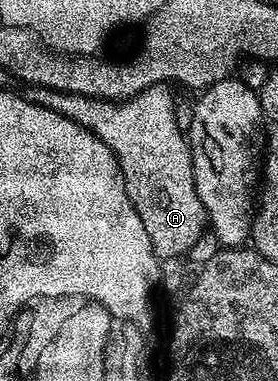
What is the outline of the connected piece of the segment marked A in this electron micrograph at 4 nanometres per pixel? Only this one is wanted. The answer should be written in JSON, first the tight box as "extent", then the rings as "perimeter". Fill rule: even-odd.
{"extent":[27,84,206,259],"perimeter":[[[157,84],[138,92],[132,98],[119,102],[110,102],[102,98],[87,98],[85,94],[60,93],[45,86],[29,86],[27,98],[42,108],[51,108],[58,116],[66,116],[82,128],[86,128],[106,148],[114,152],[120,165],[120,171],[126,184],[126,192],[130,204],[134,204],[134,212],[142,216],[142,224],[146,228],[146,236],[150,236],[150,244],[154,248],[157,259],[179,258],[187,255],[187,250],[196,246],[196,241],[206,234],[206,215],[204,205],[194,184],[194,168],[192,167],[192,148],[188,144],[182,122],[176,119],[176,106],[172,103],[172,94],[167,85]]]}

